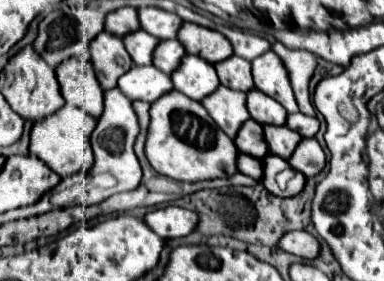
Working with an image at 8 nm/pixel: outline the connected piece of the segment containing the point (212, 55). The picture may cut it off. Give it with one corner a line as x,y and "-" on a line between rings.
184,22
178,32
178,40
184,44
188,54
200,56
210,64
222,62
224,58
232,56
232,46
220,32
214,32
198,24

